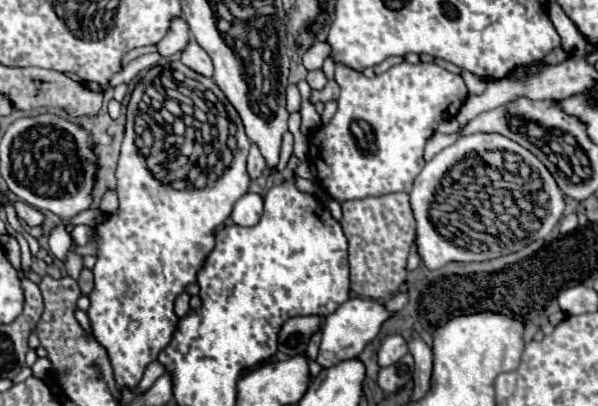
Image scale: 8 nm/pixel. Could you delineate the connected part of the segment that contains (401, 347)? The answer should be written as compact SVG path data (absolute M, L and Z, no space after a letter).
M389 335L377 353L377 363L379 367L389 367L405 353L407 353L407 341L401 335Z

